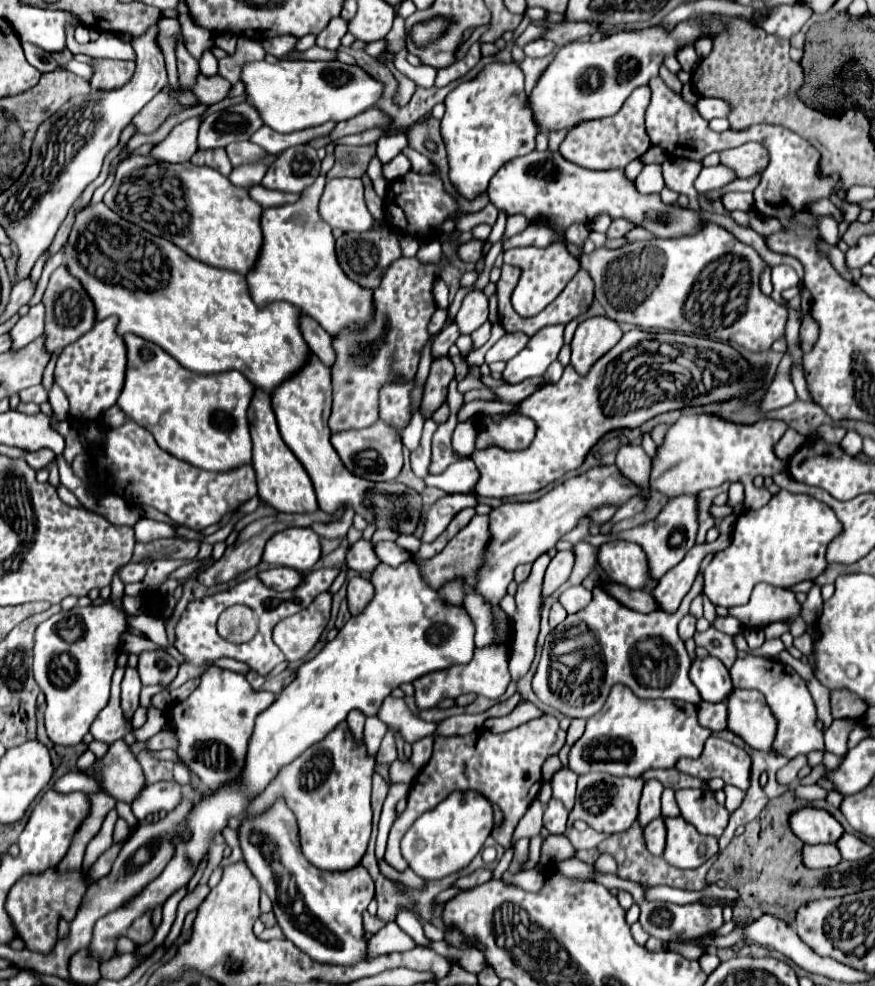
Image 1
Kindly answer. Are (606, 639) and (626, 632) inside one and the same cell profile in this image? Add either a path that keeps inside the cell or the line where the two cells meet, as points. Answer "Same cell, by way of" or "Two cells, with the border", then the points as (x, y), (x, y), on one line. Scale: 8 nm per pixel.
Same cell, by way of (617, 639)

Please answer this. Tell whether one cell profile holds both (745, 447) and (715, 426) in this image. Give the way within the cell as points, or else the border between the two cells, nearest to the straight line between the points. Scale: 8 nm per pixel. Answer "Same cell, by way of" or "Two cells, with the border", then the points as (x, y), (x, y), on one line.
Same cell, by way of (726, 446)

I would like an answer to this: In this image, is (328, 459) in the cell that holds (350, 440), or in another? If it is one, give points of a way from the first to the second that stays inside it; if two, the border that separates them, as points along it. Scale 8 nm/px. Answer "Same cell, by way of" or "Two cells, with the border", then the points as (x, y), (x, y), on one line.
Two cells, with the border (332, 434), (330, 438), (331, 443), (339, 454), (341, 461), (343, 461), (343, 465), (351, 473), (369, 481), (391, 482), (396, 480)

